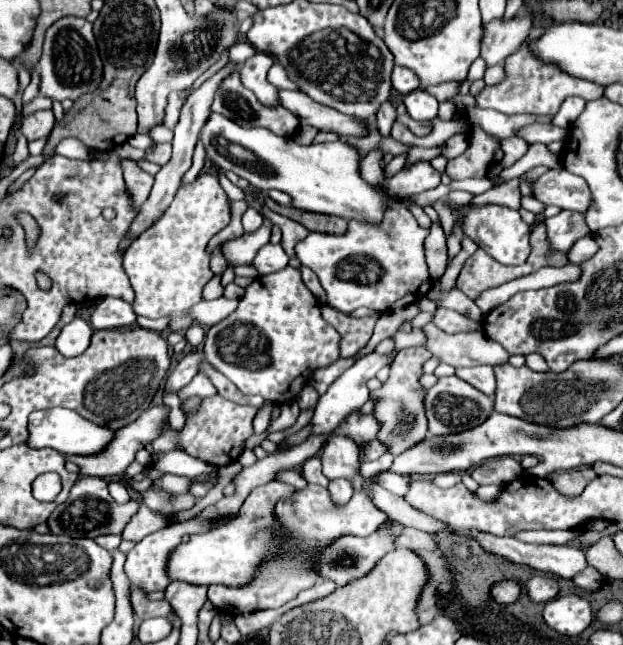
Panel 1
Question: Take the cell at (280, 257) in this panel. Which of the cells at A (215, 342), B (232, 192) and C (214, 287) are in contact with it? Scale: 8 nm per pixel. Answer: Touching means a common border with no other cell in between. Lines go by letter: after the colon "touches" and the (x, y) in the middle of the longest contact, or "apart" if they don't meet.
A: touches (274, 272)
B: apart
C: apart

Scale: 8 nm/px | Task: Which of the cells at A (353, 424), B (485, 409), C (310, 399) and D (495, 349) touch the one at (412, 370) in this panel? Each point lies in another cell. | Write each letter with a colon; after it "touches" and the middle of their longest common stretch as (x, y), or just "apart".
A: touches (377, 424)
B: touches (425, 414)
C: apart
D: touches (428, 350)

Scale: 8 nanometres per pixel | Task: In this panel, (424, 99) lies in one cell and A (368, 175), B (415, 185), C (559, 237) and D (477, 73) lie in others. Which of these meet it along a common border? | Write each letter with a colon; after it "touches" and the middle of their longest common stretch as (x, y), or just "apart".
A: apart
B: apart
C: apart
D: apart

